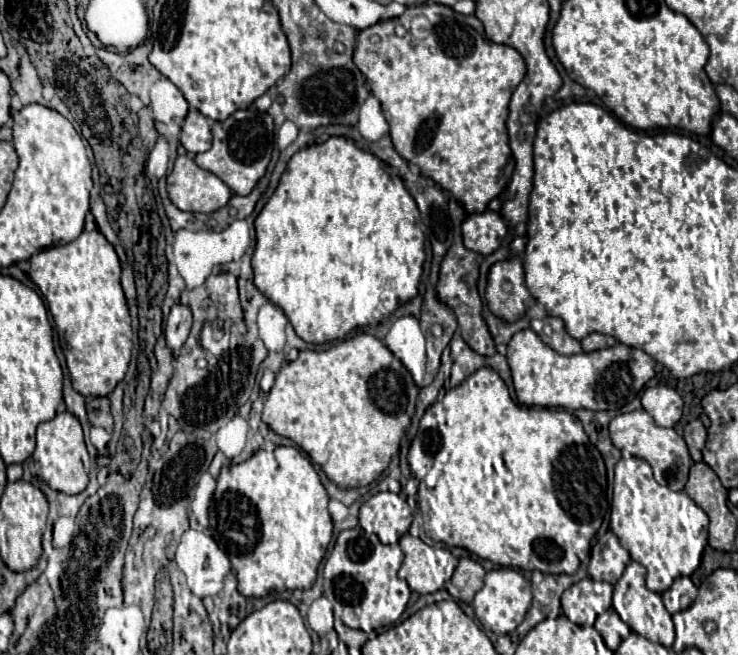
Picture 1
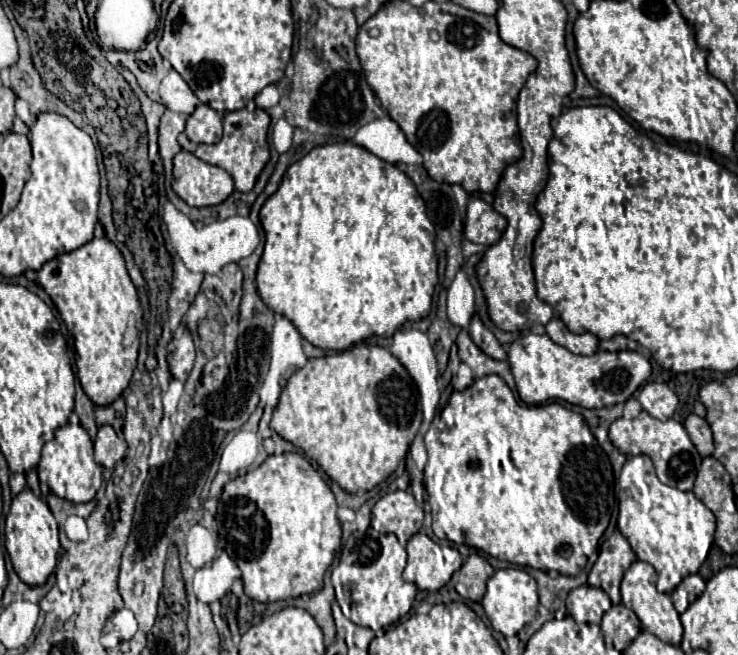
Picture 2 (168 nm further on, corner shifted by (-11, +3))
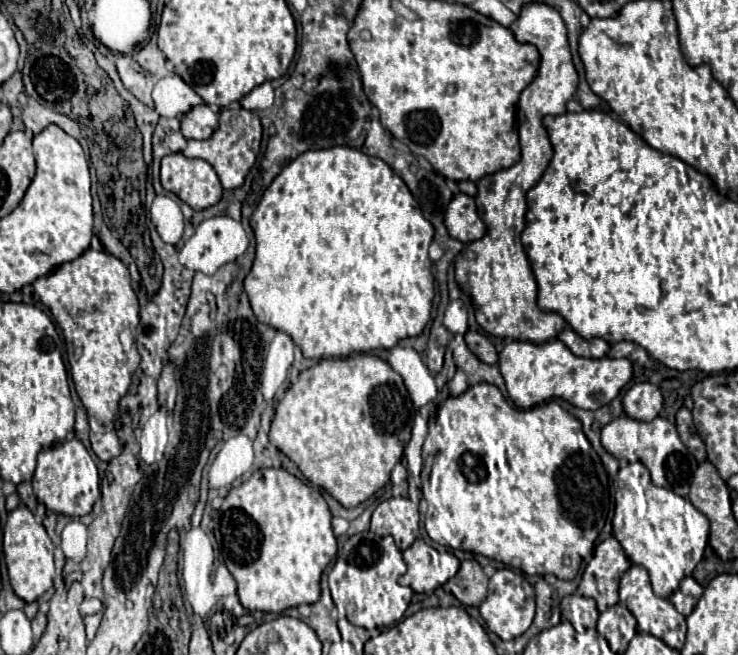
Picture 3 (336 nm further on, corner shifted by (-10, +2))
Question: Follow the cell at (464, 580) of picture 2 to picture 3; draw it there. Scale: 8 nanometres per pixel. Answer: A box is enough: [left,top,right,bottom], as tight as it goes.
[443,559,489,607]

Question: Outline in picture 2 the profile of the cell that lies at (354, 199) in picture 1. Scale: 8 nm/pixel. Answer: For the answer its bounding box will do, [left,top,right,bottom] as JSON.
[256,140,438,350]

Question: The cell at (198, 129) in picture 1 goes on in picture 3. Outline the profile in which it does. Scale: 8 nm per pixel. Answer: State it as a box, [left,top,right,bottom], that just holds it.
[181,105,217,139]

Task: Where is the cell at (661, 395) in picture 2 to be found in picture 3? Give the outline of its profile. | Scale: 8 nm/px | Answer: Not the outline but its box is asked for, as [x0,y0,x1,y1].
[623,383,663,421]

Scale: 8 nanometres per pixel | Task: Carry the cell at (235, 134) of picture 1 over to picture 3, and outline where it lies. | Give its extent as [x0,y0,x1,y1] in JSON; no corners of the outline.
[181,109,261,189]

